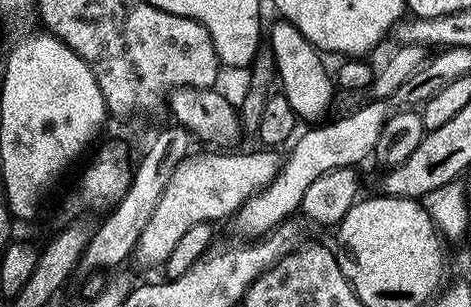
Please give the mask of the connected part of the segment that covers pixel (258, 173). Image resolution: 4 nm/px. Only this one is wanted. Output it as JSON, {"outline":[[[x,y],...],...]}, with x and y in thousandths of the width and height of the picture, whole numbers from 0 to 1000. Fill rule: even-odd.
{"outline":[[[548,482],[531,502],[478,502],[486,495],[452,495],[461,502],[403,498],[372,547],[359,577],[357,599],[342,645],[321,691],[321,717],[312,717],[312,743],[304,743],[299,782],[287,811],[287,840],[308,866],[340,870],[363,834],[363,808],[406,743],[406,730],[425,723],[467,726],[467,710],[501,700],[501,691],[535,632],[552,625],[592,560],[601,524],[599,505],[580,482]]]}

